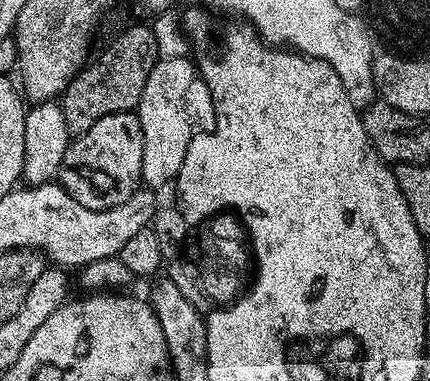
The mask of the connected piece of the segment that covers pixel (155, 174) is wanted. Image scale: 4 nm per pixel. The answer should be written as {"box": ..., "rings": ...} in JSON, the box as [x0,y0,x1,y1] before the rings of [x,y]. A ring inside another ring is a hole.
{"box":[137,56,197,188],"rings":[[[184,56],[181,58],[160,58],[155,63],[153,72],[149,72],[149,80],[145,80],[145,92],[141,92],[141,100],[137,107],[141,136],[143,137],[143,182],[148,187],[160,188],[166,182],[174,183],[181,172],[181,164],[185,164],[185,152],[189,152],[189,140],[193,136],[191,118],[187,115],[187,89],[197,82],[197,70],[192,59]]]}

